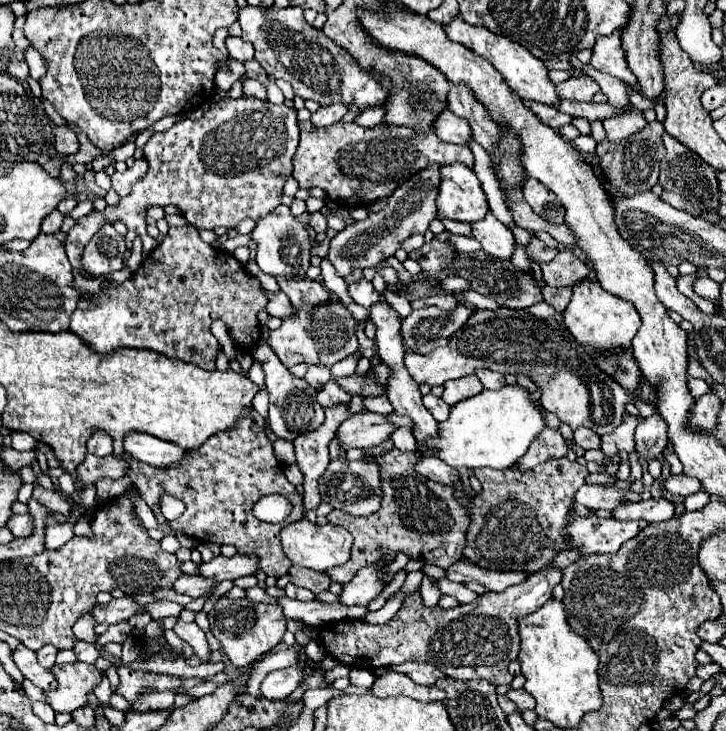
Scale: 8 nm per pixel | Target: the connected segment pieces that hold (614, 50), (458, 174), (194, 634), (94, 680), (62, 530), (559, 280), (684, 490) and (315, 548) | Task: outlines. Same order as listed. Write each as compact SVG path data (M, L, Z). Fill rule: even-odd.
M614 32L612 36L600 36L596 40L590 64L600 72L606 72L606 74L612 74L612 76L624 80L626 84L634 86L638 82L634 72L630 72L630 68L626 64L626 56L620 48L620 32Z
M450 164L444 166L440 174L438 212L456 222L482 220L490 206L474 170L464 164Z
M178 620L178 624L174 626L174 632L194 648L194 654L196 654L204 664L210 662L210 654L212 654L212 652L210 652L210 648L208 648L206 634L204 634L204 630L202 630L198 624L194 624L194 622L192 622L192 624L186 624L186 622Z
M62 664L52 668L58 688L48 694L48 704L56 712L74 712L88 704L90 694L94 692L94 686L102 680L102 670L90 664Z
M76 508L74 514L68 516L66 522L46 528L46 548L48 548L48 550L54 550L54 548L60 548L62 544L66 544L66 542L74 536L72 526L74 526L74 522L76 522L80 516L82 516L82 508Z
M560 250L552 262L542 264L542 272L548 286L574 286L588 276L588 268L572 250Z
M678 474L678 476L668 476L666 478L666 488L672 494L680 494L680 496L690 496L702 490L702 484L698 484L698 480L686 476L686 474Z
M302 518L302 520L294 522L294 524L288 524L282 530L280 540L282 540L284 554L290 558L292 564L304 566L304 568L310 568L310 570L316 570L316 572L326 572L328 568L346 564L348 558L350 558L352 534L346 528L334 526L334 524L320 526L320 524L312 524L310 520Z

